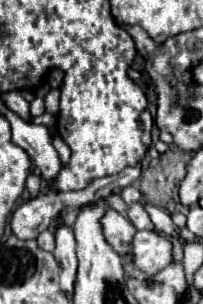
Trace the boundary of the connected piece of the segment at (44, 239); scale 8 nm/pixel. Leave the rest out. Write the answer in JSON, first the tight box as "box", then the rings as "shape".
{"box":[37,230,55,252],"shape":[[[51,230],[41,232],[39,238],[37,238],[37,244],[39,244],[39,248],[43,248],[47,252],[53,252],[55,250],[55,236],[53,236],[53,232]]]}

